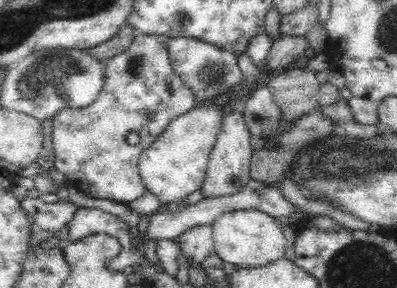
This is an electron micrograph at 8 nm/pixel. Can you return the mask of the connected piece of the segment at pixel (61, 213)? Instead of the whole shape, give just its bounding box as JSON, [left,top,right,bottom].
[22,197,78,232]

